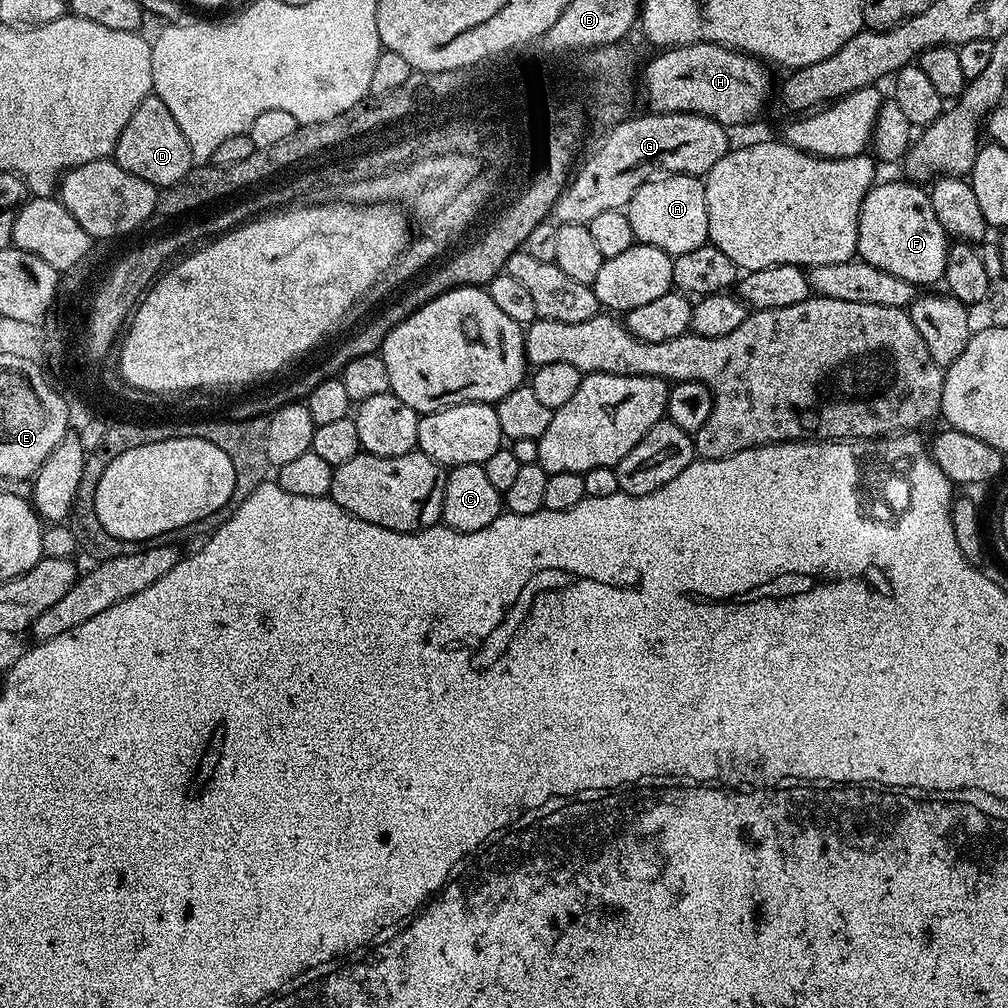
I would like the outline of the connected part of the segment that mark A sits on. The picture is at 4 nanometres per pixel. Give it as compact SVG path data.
M665 174L657 179L647 180L641 188L636 189L626 211L630 230L634 230L636 240L654 246L673 258L686 254L686 250L698 250L698 246L709 243L703 179Z

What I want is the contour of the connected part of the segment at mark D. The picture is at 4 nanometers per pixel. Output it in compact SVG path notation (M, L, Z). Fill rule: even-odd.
M154 94L145 96L138 110L134 110L130 122L126 122L126 130L122 130L116 143L114 159L122 170L156 185L160 190L176 184L194 167L186 134L178 130L178 122L174 122L174 114L166 110L166 102Z

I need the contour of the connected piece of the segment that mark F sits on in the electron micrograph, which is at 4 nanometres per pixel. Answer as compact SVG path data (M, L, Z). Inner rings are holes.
M888 180L873 184L858 214L856 250L859 259L894 274L894 278L906 278L906 282L917 286L939 285L944 279L950 237L938 222L938 214L934 214L928 192L920 189L923 187L919 183L911 183Z

